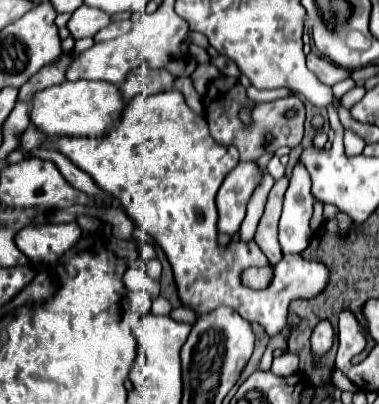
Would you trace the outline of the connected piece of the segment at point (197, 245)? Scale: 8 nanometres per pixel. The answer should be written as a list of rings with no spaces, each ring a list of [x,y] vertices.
[[[179,90],[159,92],[159,94],[153,94],[153,96],[143,96],[143,94],[135,96],[135,100],[129,101],[129,104],[125,106],[119,124],[117,124],[107,136],[103,136],[103,138],[45,136],[45,148],[51,148],[51,150],[57,150],[57,152],[65,154],[77,168],[81,168],[83,172],[87,172],[87,174],[95,180],[95,184],[97,184],[101,190],[105,190],[105,192],[111,194],[115,200],[119,200],[121,206],[123,206],[123,210],[127,212],[127,216],[129,216],[143,232],[147,232],[149,236],[155,238],[155,242],[165,250],[165,254],[167,254],[167,258],[169,258],[169,262],[171,262],[171,268],[173,268],[173,274],[175,274],[175,284],[177,284],[181,302],[183,302],[185,306],[191,306],[191,308],[197,310],[199,314],[211,312],[211,310],[215,310],[215,308],[221,305],[229,306],[229,308],[233,308],[235,312],[239,312],[239,316],[245,318],[247,322],[257,322],[257,324],[261,324],[261,326],[265,328],[265,332],[273,338],[275,334],[279,334],[279,330],[283,330],[283,326],[285,326],[285,322],[287,322],[287,308],[289,308],[291,300],[295,300],[295,298],[313,298],[313,296],[317,296],[317,294],[327,286],[327,282],[329,282],[329,270],[327,270],[325,264],[303,260],[299,254],[287,254],[287,256],[283,256],[283,258],[277,262],[277,268],[275,268],[275,272],[273,272],[271,286],[267,286],[267,288],[263,288],[263,290],[253,290],[253,288],[247,288],[247,286],[241,284],[241,274],[243,274],[247,268],[253,268],[253,266],[269,266],[269,260],[265,258],[265,254],[259,250],[259,246],[257,246],[253,240],[251,240],[251,242],[241,242],[241,240],[239,240],[239,242],[231,242],[231,244],[227,244],[225,248],[219,248],[219,246],[217,246],[217,208],[215,208],[215,194],[217,194],[217,190],[219,190],[223,178],[239,164],[239,152],[235,150],[235,146],[221,146],[221,144],[217,144],[217,142],[211,138],[205,116],[195,114],[195,112],[187,106],[187,102],[185,102],[185,98],[183,98],[183,94],[181,94]]]

